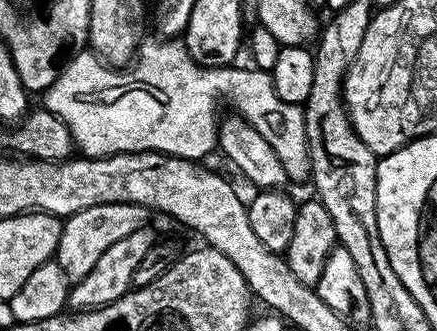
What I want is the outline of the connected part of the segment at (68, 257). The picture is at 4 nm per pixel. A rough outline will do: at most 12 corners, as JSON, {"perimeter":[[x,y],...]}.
{"perimeter":[[105,203],[63,221],[54,260],[85,279],[117,239],[148,224],[148,210]]}

